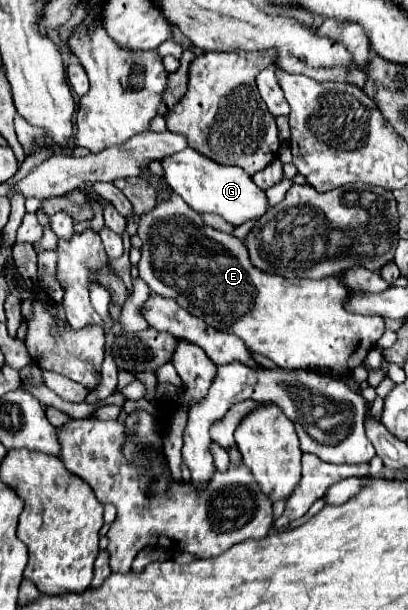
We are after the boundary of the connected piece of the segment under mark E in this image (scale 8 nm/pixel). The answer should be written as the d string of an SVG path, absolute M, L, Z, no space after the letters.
M142 169L142 177L156 191L170 193L168 199L162 199L158 195L158 205L152 211L138 217L138 237L142 241L142 259L138 263L138 269L140 277L150 285L154 293L172 299L176 297L176 301L182 303L182 307L186 307L190 313L196 313L198 317L206 319L206 323L218 327L220 331L230 331L238 335L250 351L268 357L278 367L296 367L310 371L316 369L328 375L346 375L354 367L364 363L366 353L376 345L376 341L386 331L384 319L344 311L342 303L348 295L348 289L340 283L338 277L286 279L254 267L242 241L234 235L204 225L202 215L188 207L184 199L168 187L164 177L150 173L150 169Z

